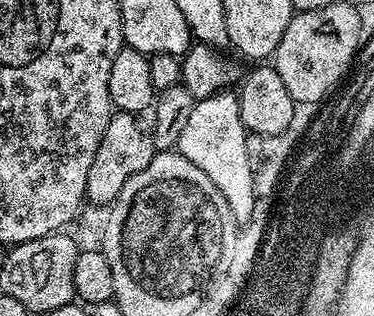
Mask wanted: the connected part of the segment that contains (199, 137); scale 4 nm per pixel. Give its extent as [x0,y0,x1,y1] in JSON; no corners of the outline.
[178,90,258,219]

